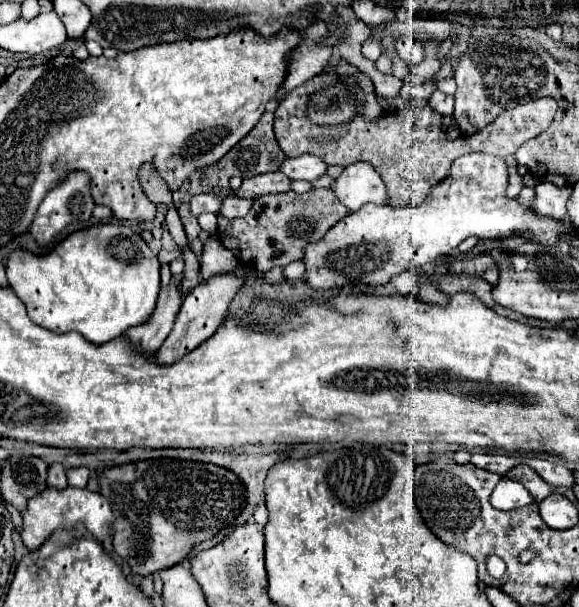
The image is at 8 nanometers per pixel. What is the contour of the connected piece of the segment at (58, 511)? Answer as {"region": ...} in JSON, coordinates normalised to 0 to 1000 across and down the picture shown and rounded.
{"region":[[[85,801],[60,820],[47,824],[43,857],[36,867],[36,890],[50,906],[64,906],[98,870],[112,870],[126,880],[130,876],[126,867],[143,863],[147,873],[154,873],[171,893],[178,893],[181,883],[192,883],[192,860],[195,860],[192,830],[171,811],[154,811],[150,804],[123,804],[123,801],[98,807]]]}

